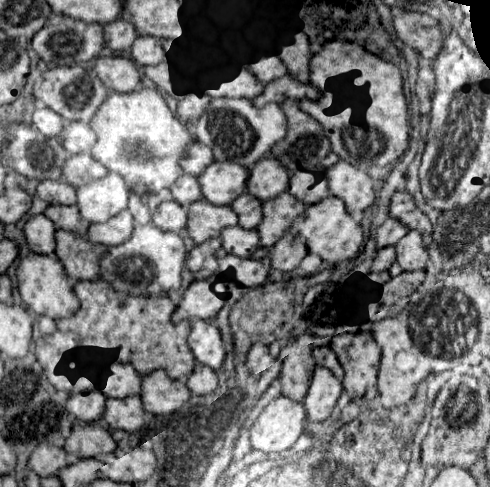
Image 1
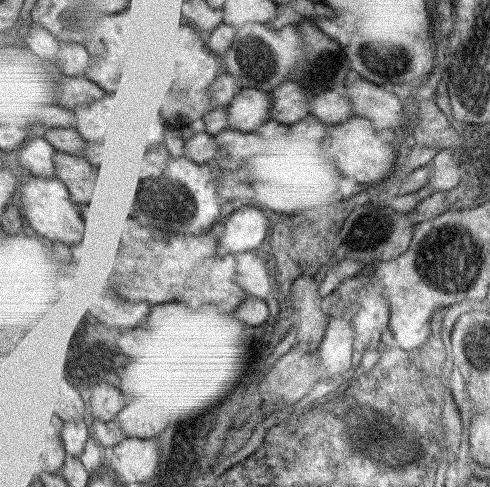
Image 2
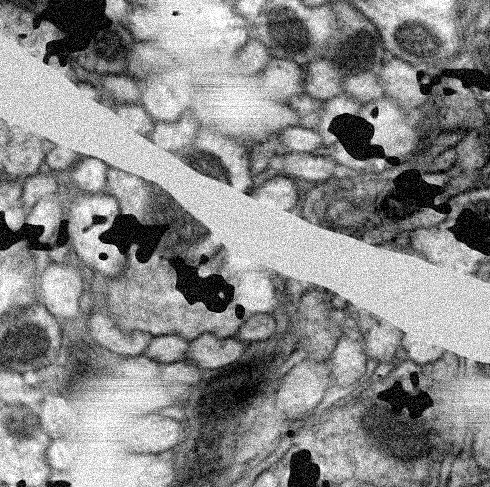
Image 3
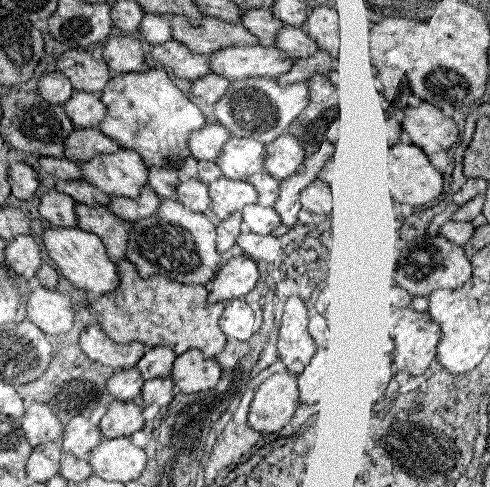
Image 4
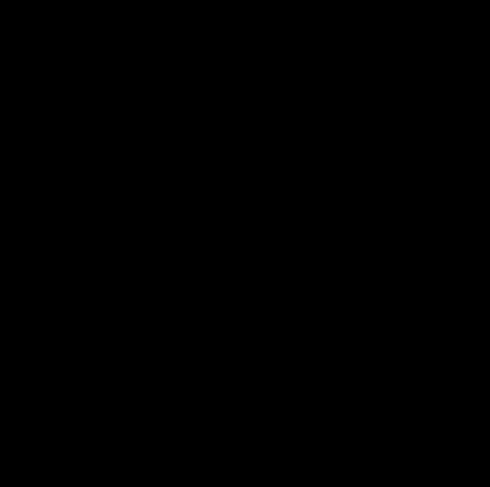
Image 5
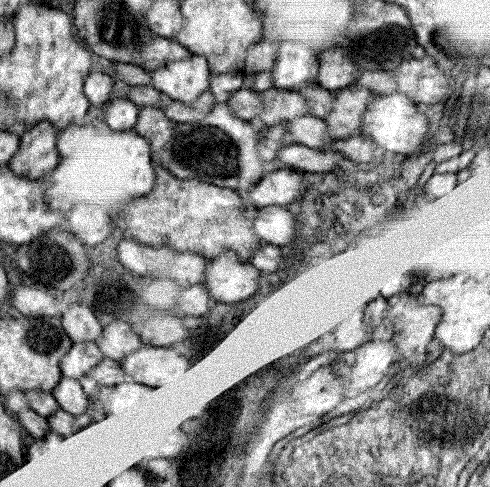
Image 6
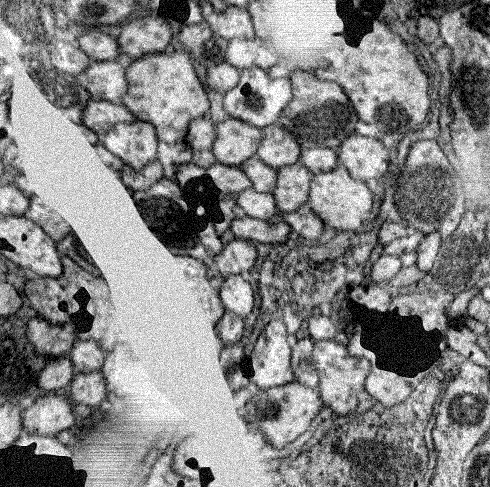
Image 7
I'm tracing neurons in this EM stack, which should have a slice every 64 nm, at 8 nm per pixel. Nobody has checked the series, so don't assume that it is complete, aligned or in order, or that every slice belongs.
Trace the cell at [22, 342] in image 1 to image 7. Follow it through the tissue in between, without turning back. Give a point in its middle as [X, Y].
[0, 299]

